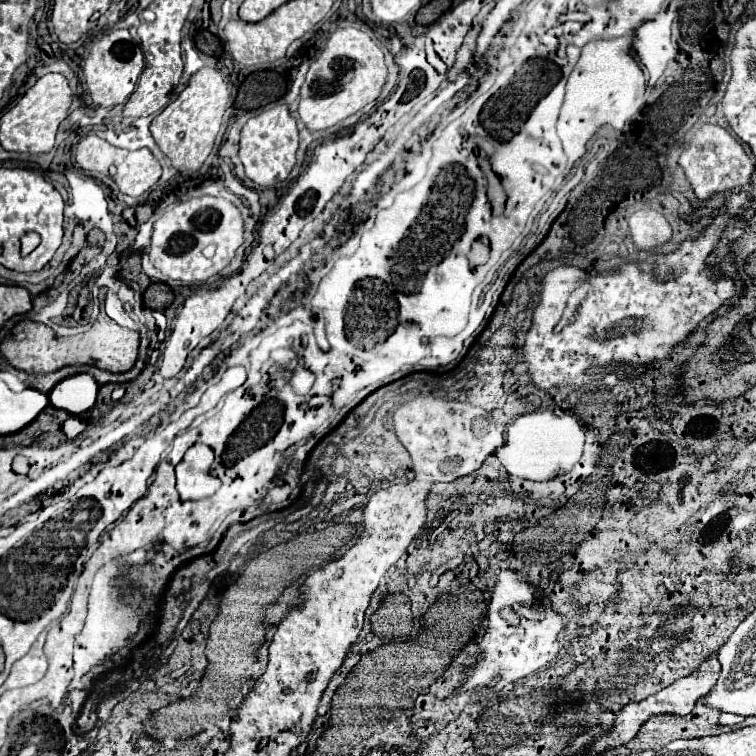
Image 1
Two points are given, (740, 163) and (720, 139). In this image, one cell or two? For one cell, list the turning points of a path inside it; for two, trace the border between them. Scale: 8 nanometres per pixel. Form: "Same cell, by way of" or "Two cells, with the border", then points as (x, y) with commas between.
Same cell, by way of (732, 149)

